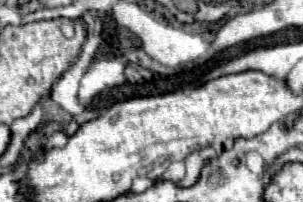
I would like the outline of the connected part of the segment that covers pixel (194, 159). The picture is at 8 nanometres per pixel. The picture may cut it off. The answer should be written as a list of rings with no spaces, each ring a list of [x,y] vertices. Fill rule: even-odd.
[[[204,148],[204,150],[196,150],[192,152],[188,158],[186,158],[186,176],[184,180],[180,182],[180,186],[192,186],[198,176],[200,176],[200,168],[202,168],[202,162],[210,160],[216,156],[216,150],[214,148]]]

